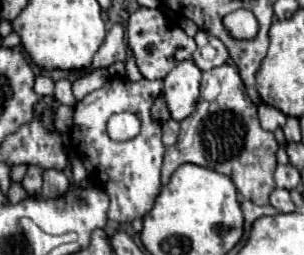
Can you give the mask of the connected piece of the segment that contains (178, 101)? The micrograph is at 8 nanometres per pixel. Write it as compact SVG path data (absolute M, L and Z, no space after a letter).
M183 60L165 76L163 82L163 96L171 112L171 118L181 122L195 110L199 98L201 70L193 60Z

